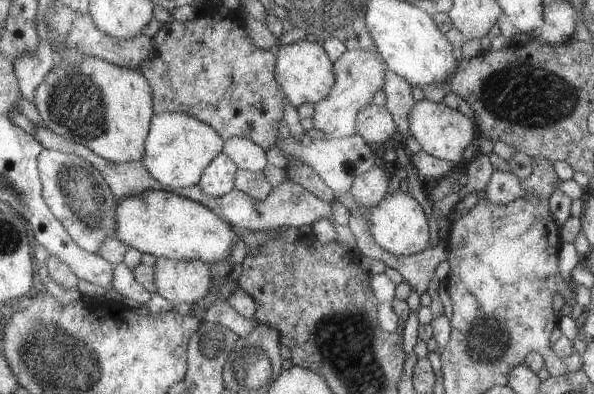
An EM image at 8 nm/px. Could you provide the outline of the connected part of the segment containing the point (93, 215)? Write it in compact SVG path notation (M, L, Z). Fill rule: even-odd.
M42 149L37 164L44 203L80 249L95 253L106 238L115 237L116 199L102 176L88 162L74 154Z

